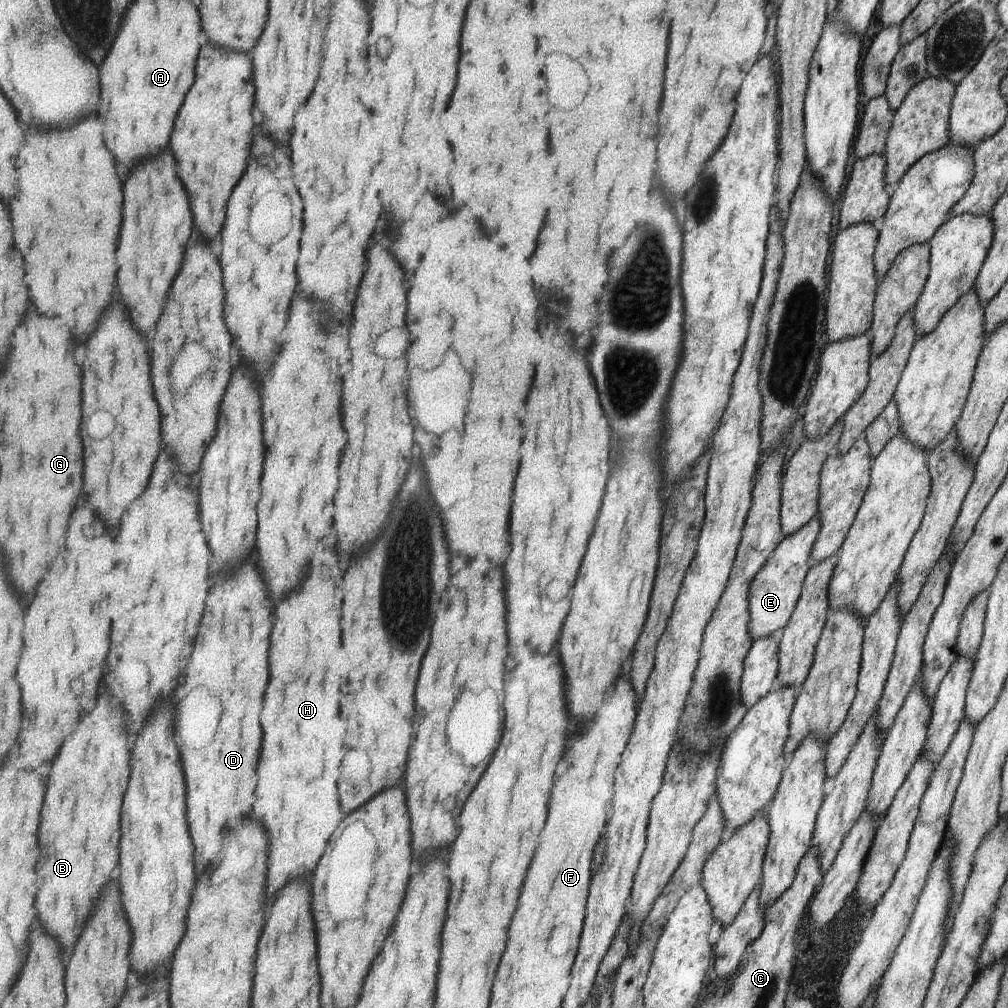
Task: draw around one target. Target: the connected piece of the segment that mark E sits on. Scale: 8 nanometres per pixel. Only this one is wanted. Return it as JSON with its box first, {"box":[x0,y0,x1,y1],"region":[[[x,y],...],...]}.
{"box":[749,513,819,642],"region":[[[815,513],[815,516],[808,520],[803,528],[799,528],[791,536],[785,536],[779,541],[771,556],[768,556],[763,563],[761,570],[754,575],[749,590],[751,642],[761,640],[765,636],[771,636],[773,632],[784,628],[787,624],[800,596],[801,585],[808,570],[807,558],[811,552],[812,544],[815,542],[817,532],[819,532],[819,516]]]}

